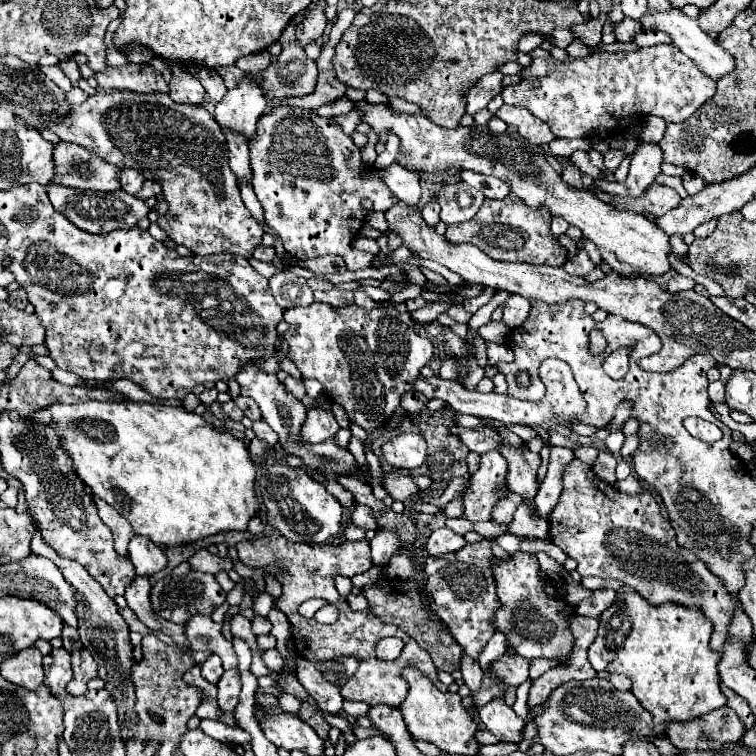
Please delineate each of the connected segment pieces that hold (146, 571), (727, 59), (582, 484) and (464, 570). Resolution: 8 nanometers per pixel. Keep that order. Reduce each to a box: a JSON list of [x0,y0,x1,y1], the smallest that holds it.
[[130,536,168,577],[642,8,736,82],[548,458,734,652],[426,538,500,658]]

